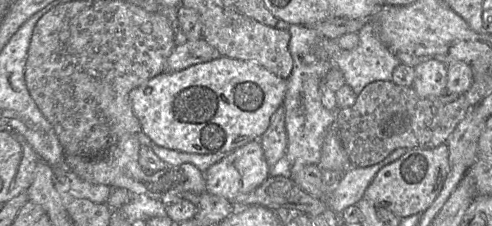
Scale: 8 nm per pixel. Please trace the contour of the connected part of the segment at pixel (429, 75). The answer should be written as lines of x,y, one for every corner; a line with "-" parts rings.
429,60
415,68
412,88
423,98
445,95
448,66
437,60

